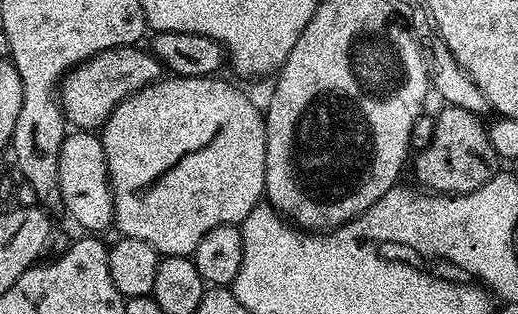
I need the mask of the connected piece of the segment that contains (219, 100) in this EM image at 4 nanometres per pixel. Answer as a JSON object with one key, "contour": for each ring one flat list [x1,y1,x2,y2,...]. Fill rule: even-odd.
{"contour":[[162,77,157,82,147,85,143,89,139,89,134,95,129,95,118,107,111,113,111,117,107,117,104,127,100,128,101,144,103,145,103,153,107,157,107,169,109,170,109,186,111,188,111,210,113,212,113,222,116,230,121,230,120,234,126,239,134,239,135,241,147,241,147,245,151,245,158,253,158,256,166,255,187,255,192,256,193,250,199,245,199,241,203,241,203,237,207,237,207,233,211,233,211,229,215,229,219,225,227,225,228,223,240,225,245,218,251,213,251,209,255,209,263,199,265,194,265,116,262,108,256,107,243,92,237,87,232,87,227,80,222,77]]}

